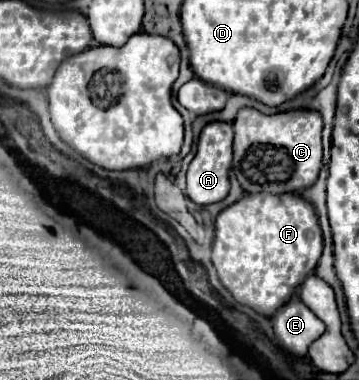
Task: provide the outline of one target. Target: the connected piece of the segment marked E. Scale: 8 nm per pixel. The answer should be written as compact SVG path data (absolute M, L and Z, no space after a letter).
M297 295L291 297L291 301L283 305L271 321L281 347L299 357L307 355L309 345L325 331L323 321Z

